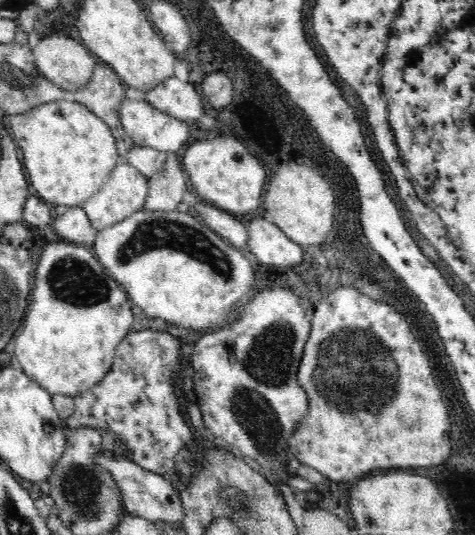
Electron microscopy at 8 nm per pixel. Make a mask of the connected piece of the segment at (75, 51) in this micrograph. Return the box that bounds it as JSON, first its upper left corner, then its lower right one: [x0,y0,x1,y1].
[32,30,99,91]

